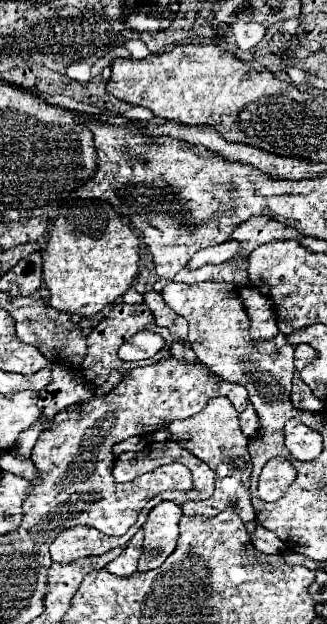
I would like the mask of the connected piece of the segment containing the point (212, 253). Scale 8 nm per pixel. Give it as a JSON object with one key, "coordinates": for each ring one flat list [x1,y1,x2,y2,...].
{"coordinates":[[228,240,224,244,196,252,196,256,188,262,188,268,198,268,202,264,222,264,222,262,234,260,236,256,242,256,242,242]]}

